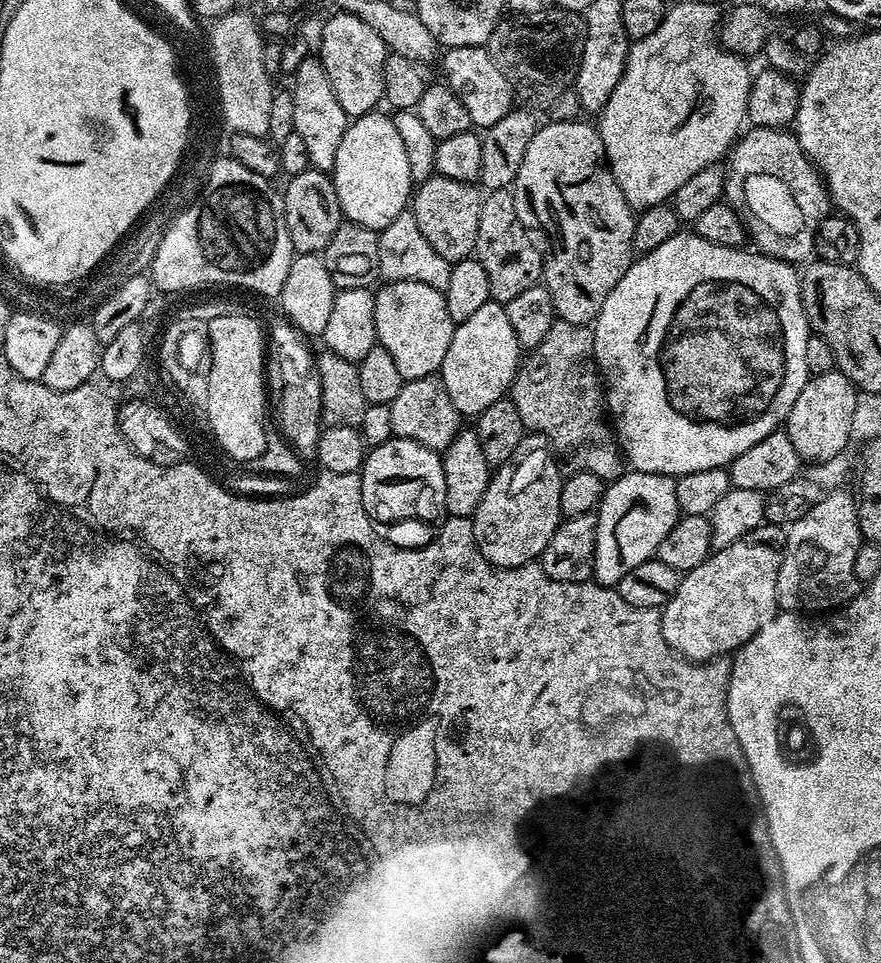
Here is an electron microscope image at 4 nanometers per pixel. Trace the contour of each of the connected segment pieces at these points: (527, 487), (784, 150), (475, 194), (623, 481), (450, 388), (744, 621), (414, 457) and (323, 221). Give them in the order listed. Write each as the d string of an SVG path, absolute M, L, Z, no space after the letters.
M544 448L521 451L511 462L499 465L488 481L486 494L472 520L476 548L497 568L522 568L539 561L562 523L561 465L557 457Z
M749 127L737 139L731 149L731 156L732 168L738 175L769 176L772 179L769 181L796 192L796 200L800 200L800 212L804 212L804 220L808 220L809 232L816 234L818 225L830 215L828 185L824 183L820 169L805 156L802 146L791 131Z
M434 174L415 189L410 211L418 222L418 230L426 234L426 242L430 242L430 246L434 246L442 258L455 262L467 260L475 253L481 203L482 192L475 183L466 184Z
M629 471L607 485L608 493L600 504L596 521L596 561L592 567L594 580L605 586L619 585L630 570L642 566L647 560L653 559L659 553L660 544L672 530L682 513L676 497L676 480L671 476L653 476L651 472Z
M489 302L483 304L481 309L472 314L470 318L459 321L453 327L450 350L446 350L446 358L442 362L438 376L444 381L446 394L450 394L450 402L454 402L454 406L459 410L461 417L472 416L471 418L476 418L486 410L486 406L505 399L521 363L522 349L514 334L514 326L510 326L510 318L506 318L504 305Z
M737 542L723 549L720 557L717 555L707 570L685 579L672 599L664 605L664 637L668 645L685 660L711 662L727 657L743 648L770 621L776 619L780 556L768 546L757 547L748 543Z
M393 438L385 444L375 445L365 455L360 477L360 502L377 525L396 524L399 520L436 520L440 522L448 516L446 506L446 474L441 453L427 448L413 440Z
M310 166L302 174L291 177L287 183L284 188L284 208L282 204L282 224L288 230L293 253L323 253L342 223L338 194L331 175Z

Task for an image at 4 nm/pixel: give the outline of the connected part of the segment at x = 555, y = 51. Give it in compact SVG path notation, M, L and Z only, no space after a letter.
M502 18L494 26L486 45L490 58L494 58L494 66L502 70L506 82L512 88L512 95L520 100L525 109L536 108L551 109L552 104L558 98L562 98L564 92L569 91L576 83L576 75L582 62L584 53L585 29L576 24L555 24L554 21L544 18L539 22L525 22L520 18Z

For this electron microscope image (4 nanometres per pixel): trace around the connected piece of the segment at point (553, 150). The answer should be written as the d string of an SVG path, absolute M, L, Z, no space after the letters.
M573 118L548 122L545 128L544 125L537 127L534 138L530 138L530 146L526 146L522 166L510 191L516 203L518 218L525 228L533 233L544 232L543 247L546 251L543 253L542 284L552 296L557 317L571 324L591 325L602 310L610 290L618 286L622 274L626 274L632 264L636 216L608 166L608 158L604 155L604 139L593 125L591 128L582 121Z

